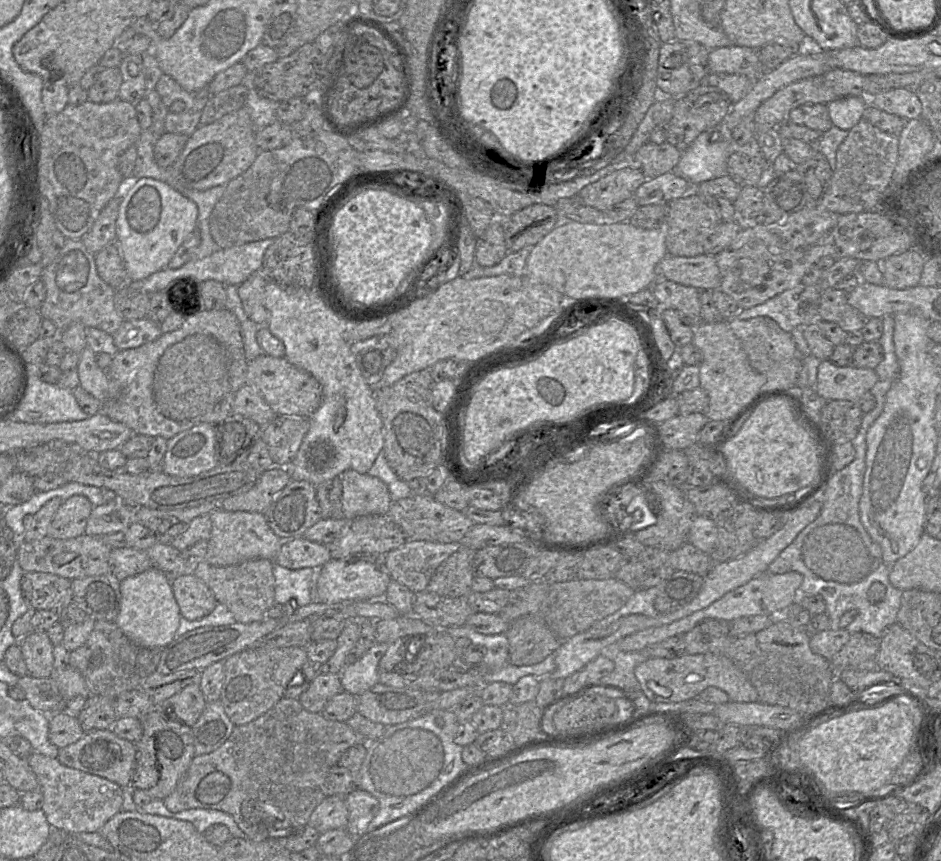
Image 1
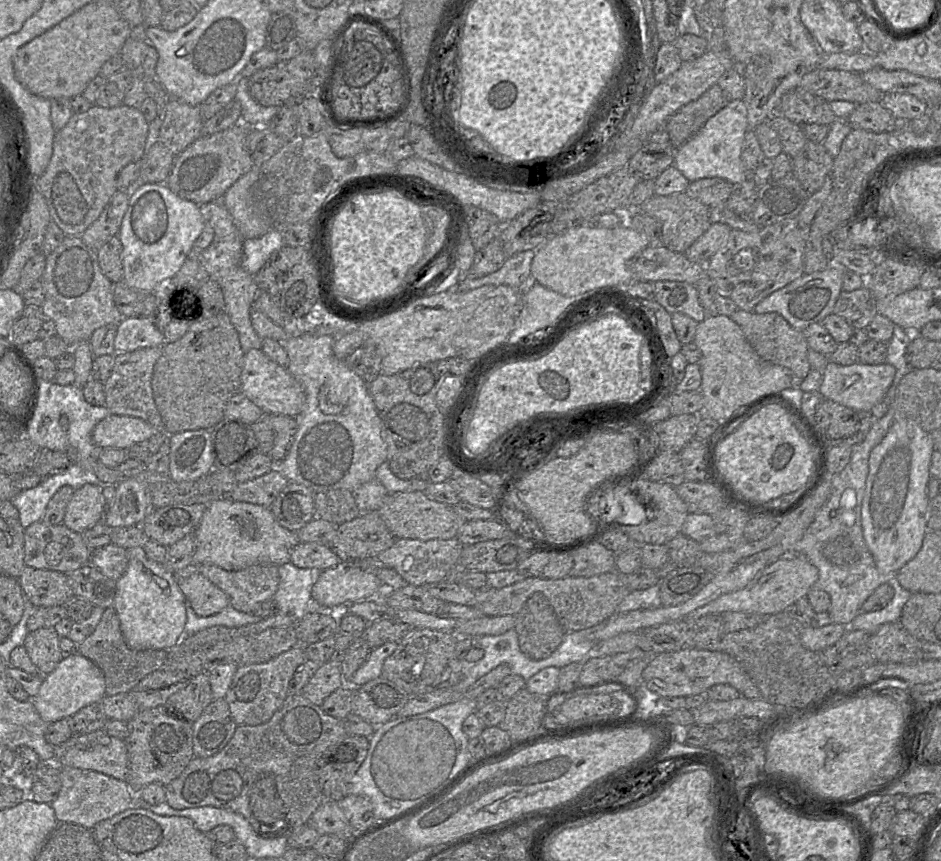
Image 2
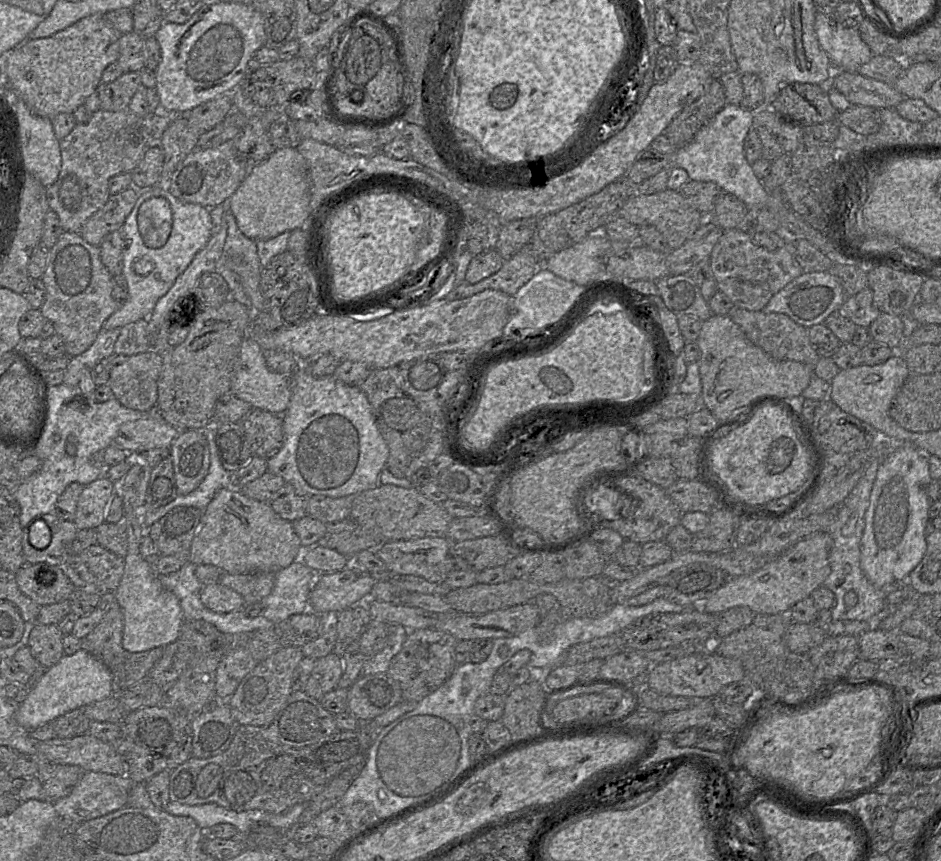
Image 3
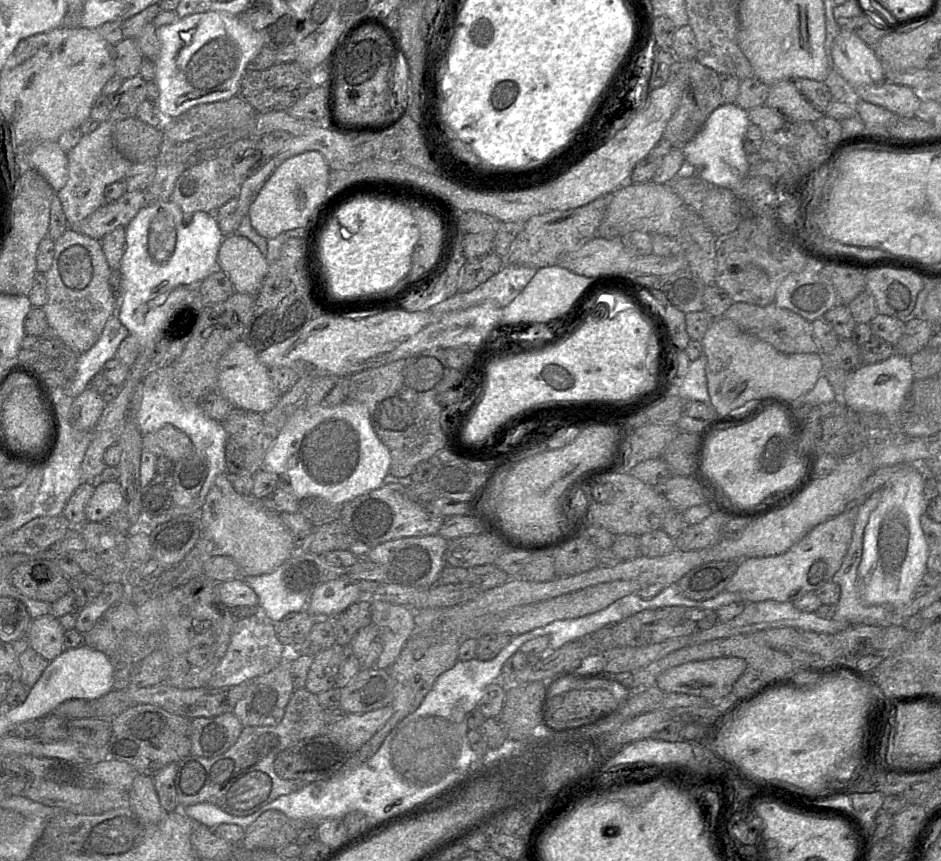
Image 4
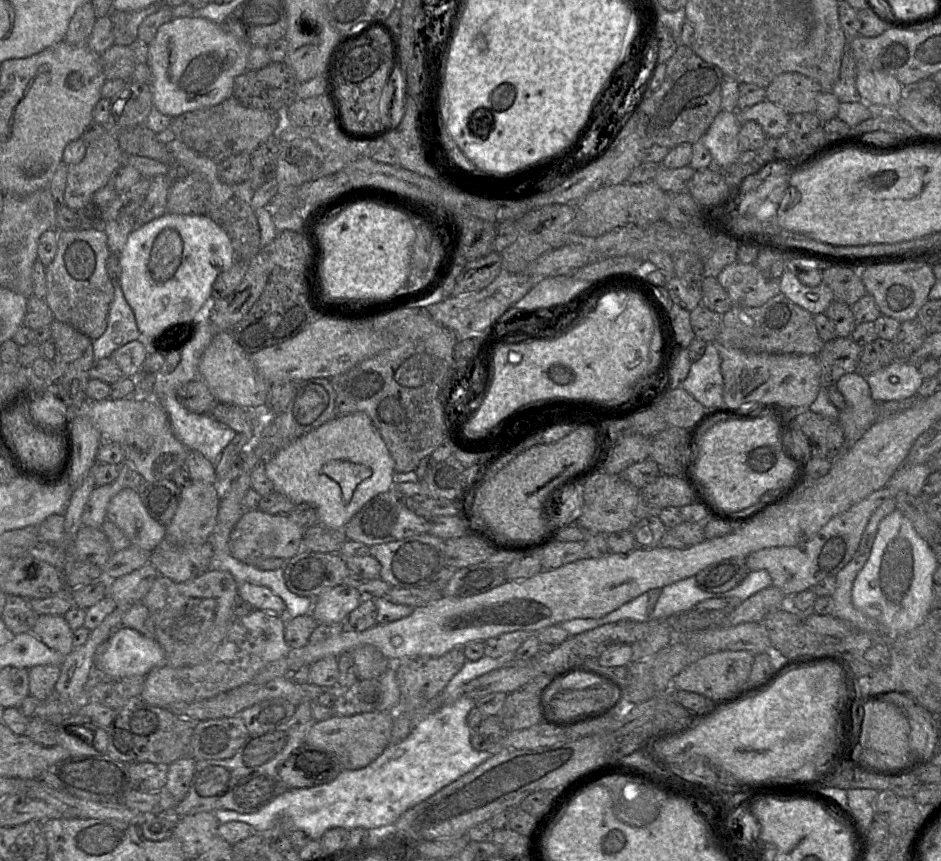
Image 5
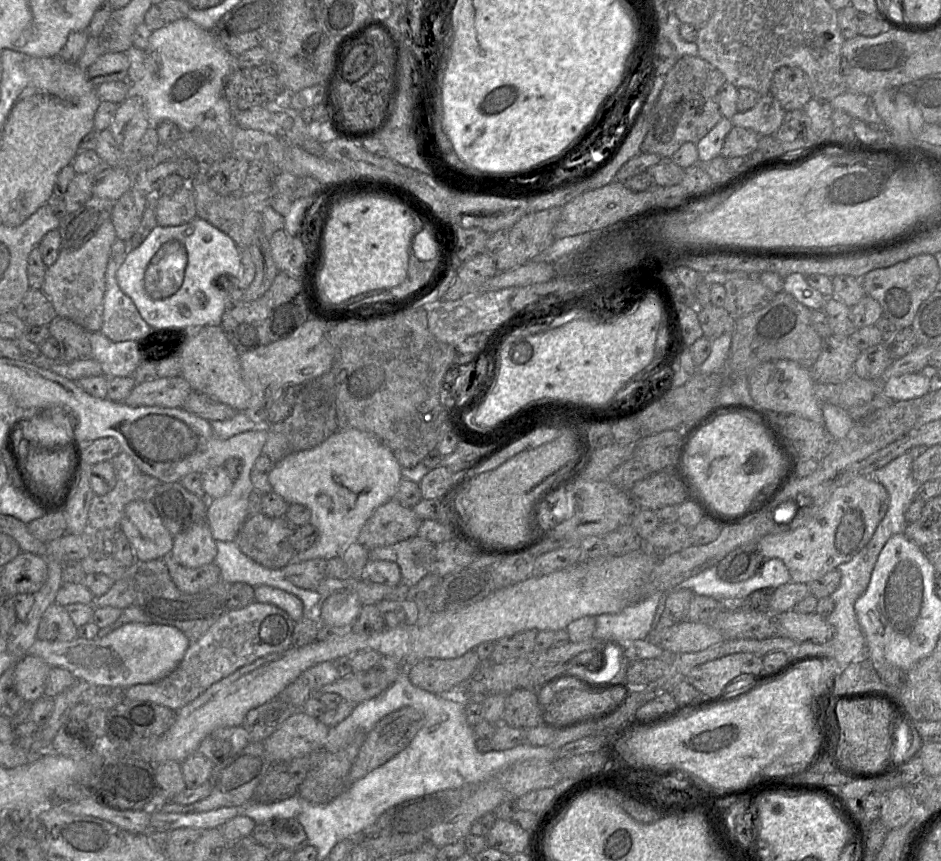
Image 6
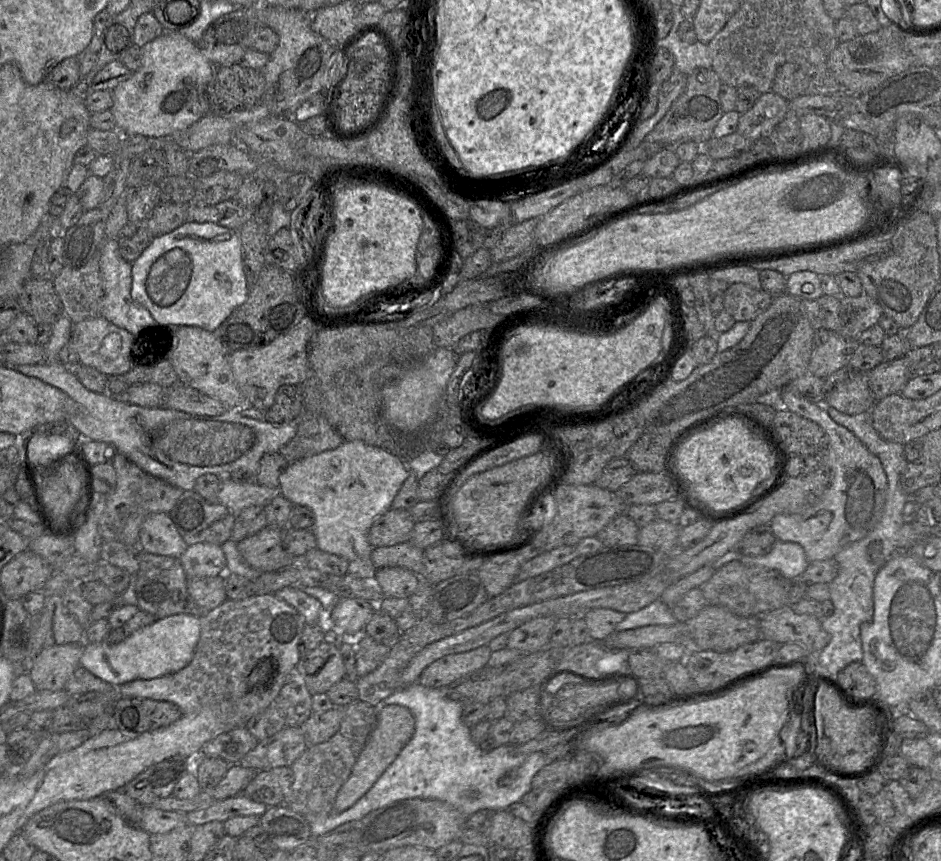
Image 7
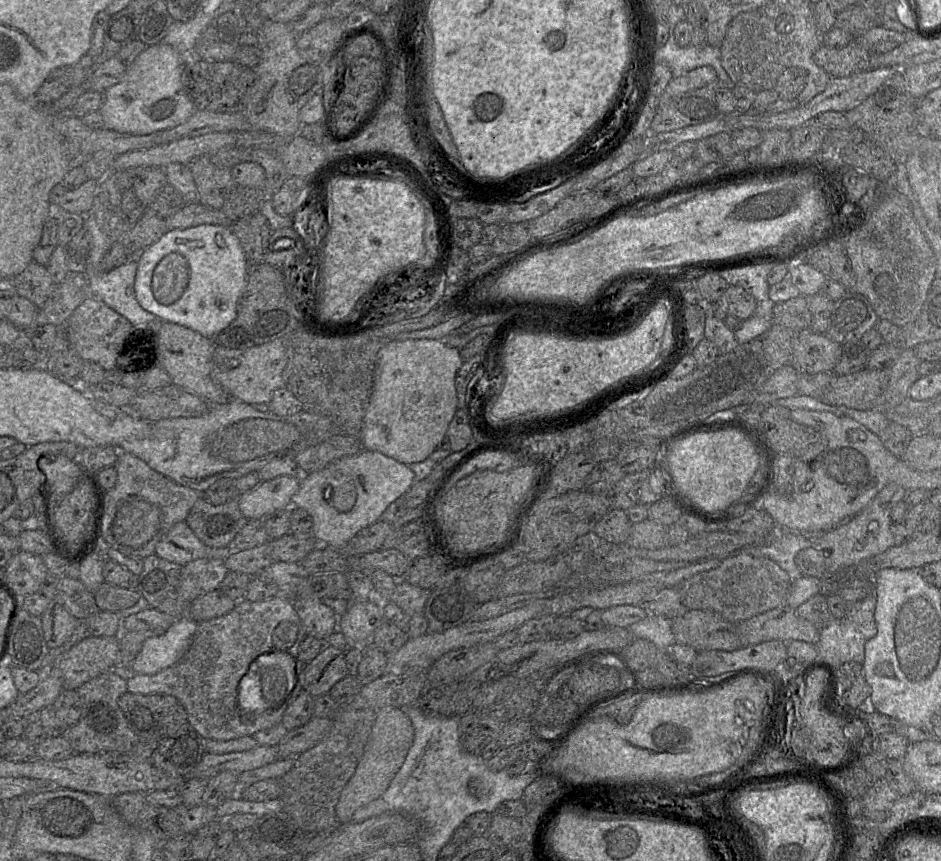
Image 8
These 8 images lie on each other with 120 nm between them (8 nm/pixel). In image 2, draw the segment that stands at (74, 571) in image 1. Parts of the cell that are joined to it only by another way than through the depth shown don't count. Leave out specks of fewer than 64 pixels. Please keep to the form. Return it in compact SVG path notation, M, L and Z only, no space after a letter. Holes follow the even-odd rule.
M41 520L24 529L24 562L26 567L69 573L89 565L92 551L87 547L80 533L70 530L64 524L47 525Z

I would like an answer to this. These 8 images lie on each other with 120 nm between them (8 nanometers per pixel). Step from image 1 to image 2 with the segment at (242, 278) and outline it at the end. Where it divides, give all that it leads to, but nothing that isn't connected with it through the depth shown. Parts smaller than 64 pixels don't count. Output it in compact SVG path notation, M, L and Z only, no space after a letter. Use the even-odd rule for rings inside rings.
M275 228L259 238L244 240L241 267L250 275L255 276L272 253L284 245L281 229Z

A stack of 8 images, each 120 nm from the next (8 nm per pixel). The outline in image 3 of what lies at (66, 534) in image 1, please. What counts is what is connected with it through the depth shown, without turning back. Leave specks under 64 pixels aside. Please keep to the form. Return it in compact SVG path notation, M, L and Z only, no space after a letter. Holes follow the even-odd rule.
M104 475L84 486L78 501L74 524L78 530L96 529L106 519L110 499L116 493L116 483Z

